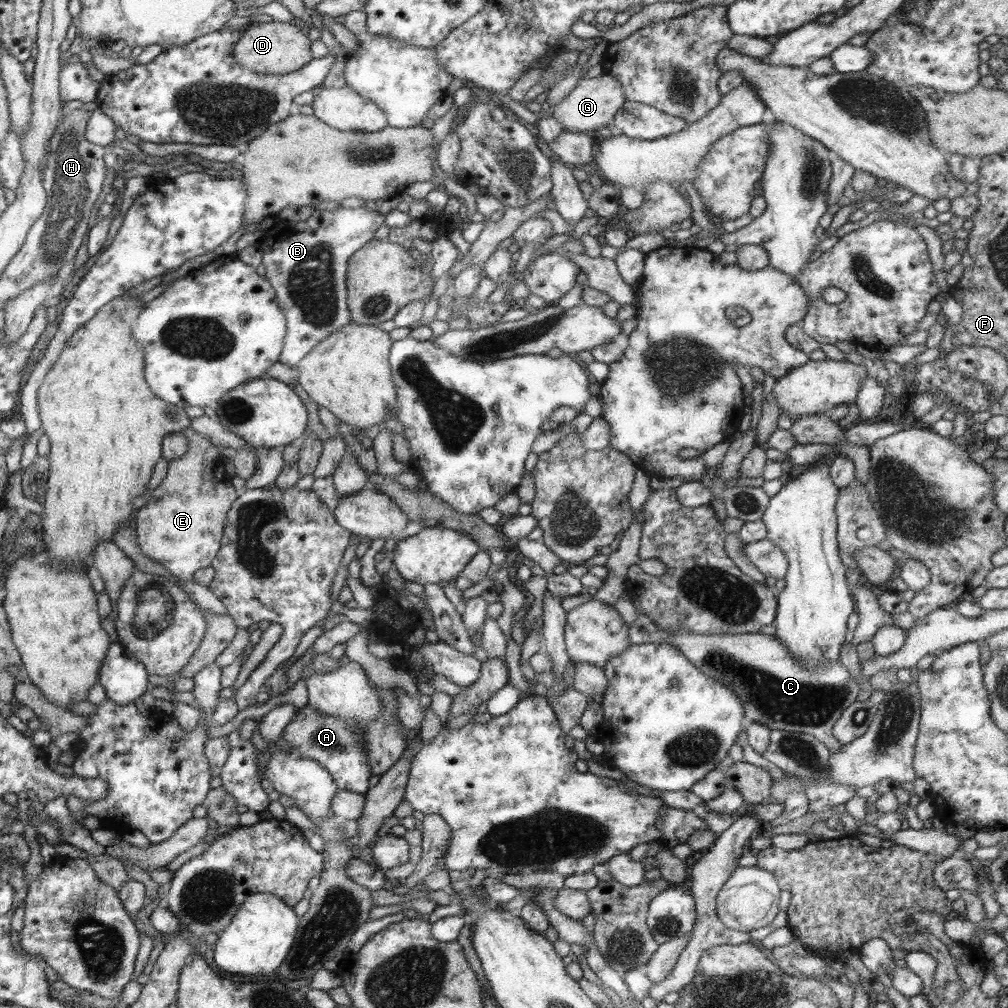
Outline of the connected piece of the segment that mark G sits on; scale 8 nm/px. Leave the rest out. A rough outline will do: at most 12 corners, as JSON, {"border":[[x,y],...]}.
{"border":[[603,72],[580,79],[549,113],[566,131],[591,134],[626,101]]}

